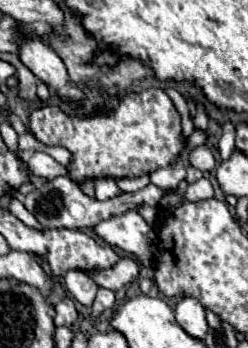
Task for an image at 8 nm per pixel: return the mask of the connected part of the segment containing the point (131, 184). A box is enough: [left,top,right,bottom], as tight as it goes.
[116,175,150,191]

